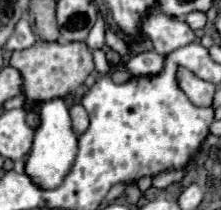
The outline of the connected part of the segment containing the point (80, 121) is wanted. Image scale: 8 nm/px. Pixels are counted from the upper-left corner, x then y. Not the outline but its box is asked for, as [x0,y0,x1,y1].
[70,103,88,135]

